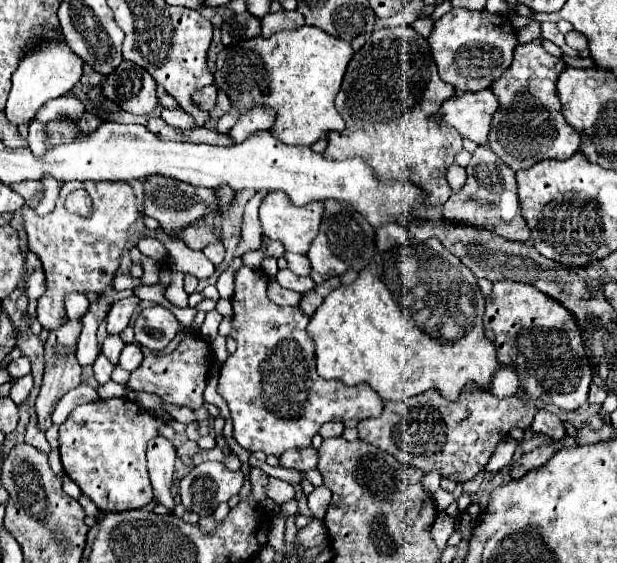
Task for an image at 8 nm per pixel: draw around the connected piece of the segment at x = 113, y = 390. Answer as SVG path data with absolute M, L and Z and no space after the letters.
M106 382L106 384L100 384L98 388L96 388L96 392L98 392L98 396L100 398L122 398L124 394L126 394L126 390L124 390L124 386L122 384L116 384L116 382Z

